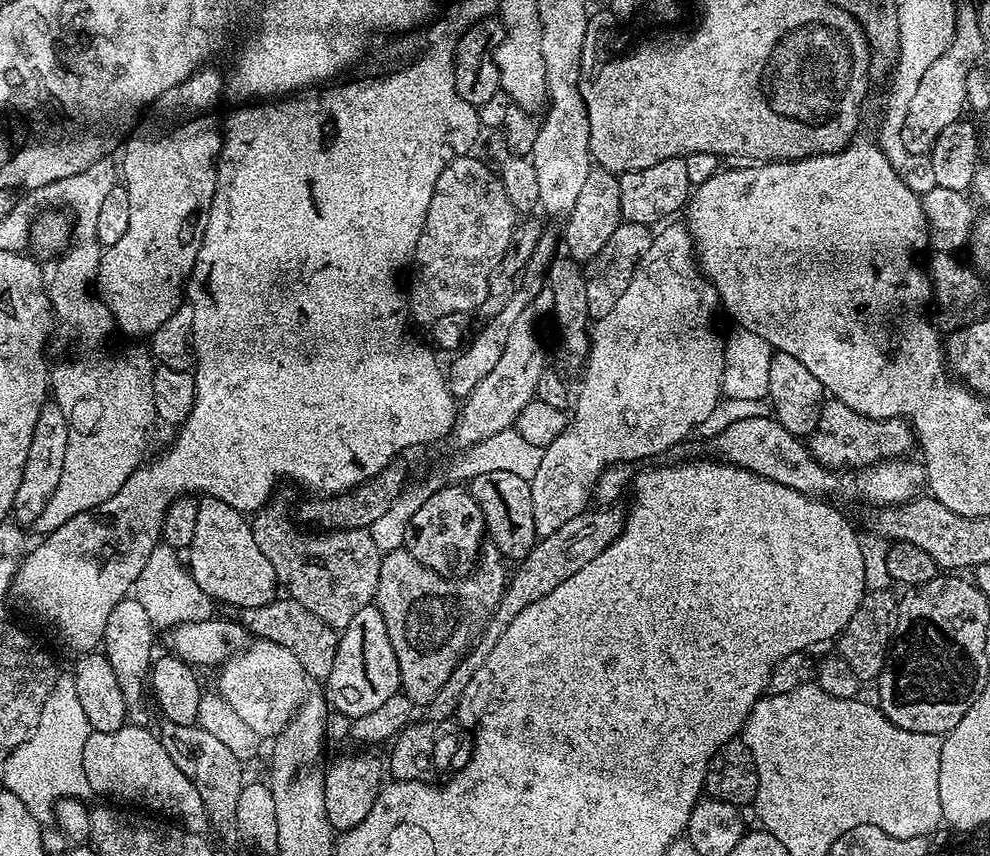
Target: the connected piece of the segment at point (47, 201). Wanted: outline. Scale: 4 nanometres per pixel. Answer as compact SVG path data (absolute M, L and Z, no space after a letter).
M107 156L99 159L94 166L88 166L82 174L71 175L70 178L59 179L58 182L47 183L46 186L27 191L20 200L6 210L16 220L16 252L25 251L28 246L29 234L32 228L32 219L41 212L49 210L67 210L72 215L75 235L81 241L95 239L98 224L99 207L103 199L110 194L120 182L120 168Z

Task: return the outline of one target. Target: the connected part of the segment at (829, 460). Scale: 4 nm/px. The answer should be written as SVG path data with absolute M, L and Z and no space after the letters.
M832 398L821 407L816 431L810 437L810 451L816 461L833 470L870 468L882 460L898 460L914 448L914 433L907 419L871 420L850 410L841 400Z

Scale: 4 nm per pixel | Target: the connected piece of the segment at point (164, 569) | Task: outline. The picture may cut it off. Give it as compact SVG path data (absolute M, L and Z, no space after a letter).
M163 542L157 544L150 550L150 558L146 558L146 566L142 566L142 574L138 574L136 579L134 597L142 604L155 627L160 630L195 620L206 620L213 615L212 597L204 593L198 582L194 582L185 561L176 556L179 556L177 549Z

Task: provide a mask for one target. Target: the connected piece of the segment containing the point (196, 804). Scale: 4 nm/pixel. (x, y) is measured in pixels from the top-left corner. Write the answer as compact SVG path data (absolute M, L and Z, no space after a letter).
M129 723L113 732L92 731L82 750L82 766L89 789L105 796L108 799L105 801L119 802L124 806L135 806L152 814L175 818L182 822L186 831L199 836L204 836L209 831L206 806L202 806L198 790L194 790L190 778L186 778L186 774L174 766L170 754L166 754L166 746L162 746L155 731Z

